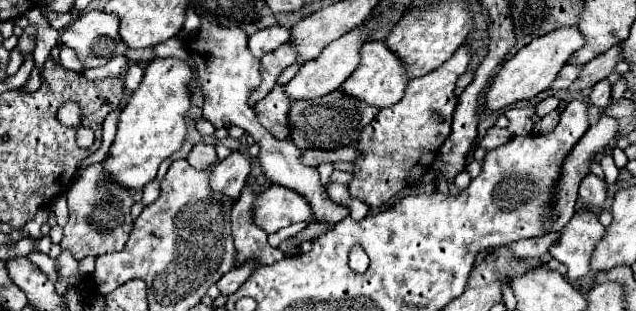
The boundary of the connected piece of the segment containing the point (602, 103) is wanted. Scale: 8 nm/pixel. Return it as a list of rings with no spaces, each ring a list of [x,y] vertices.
[[[598,81],[598,85],[594,85],[590,93],[590,105],[598,109],[606,109],[610,105],[610,93],[612,93],[612,85],[608,81]]]

